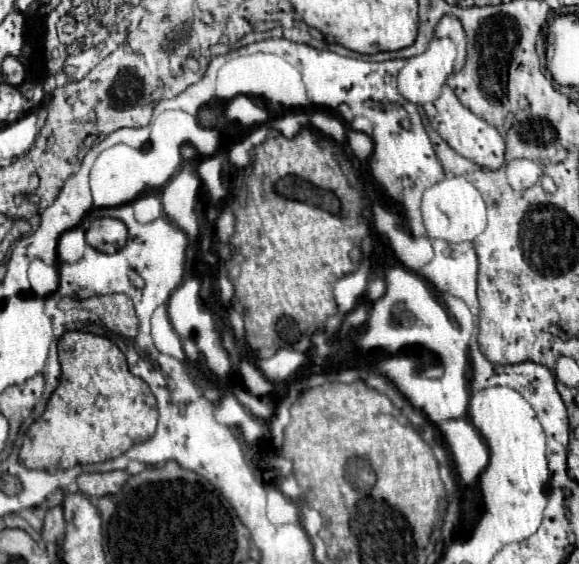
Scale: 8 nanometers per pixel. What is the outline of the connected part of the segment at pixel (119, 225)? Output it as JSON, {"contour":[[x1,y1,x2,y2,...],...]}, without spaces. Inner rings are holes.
{"contour":[[100,217,86,231,86,243,102,253,116,253,126,245,126,225,118,219]]}

